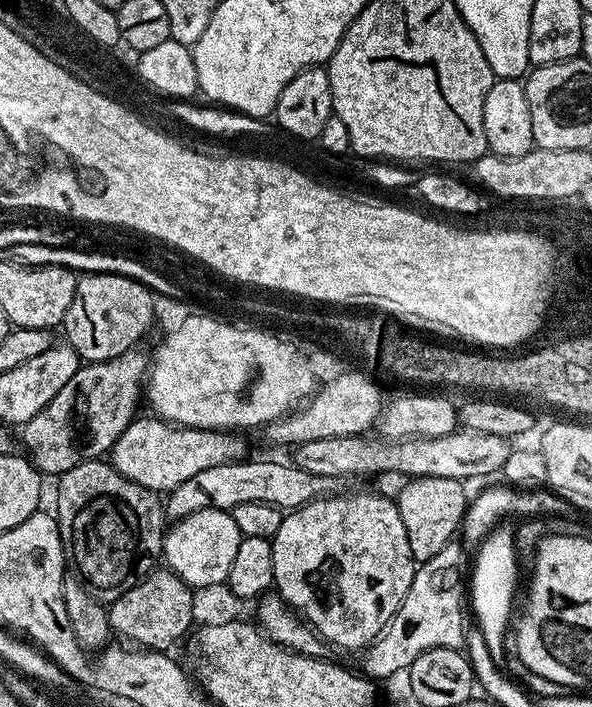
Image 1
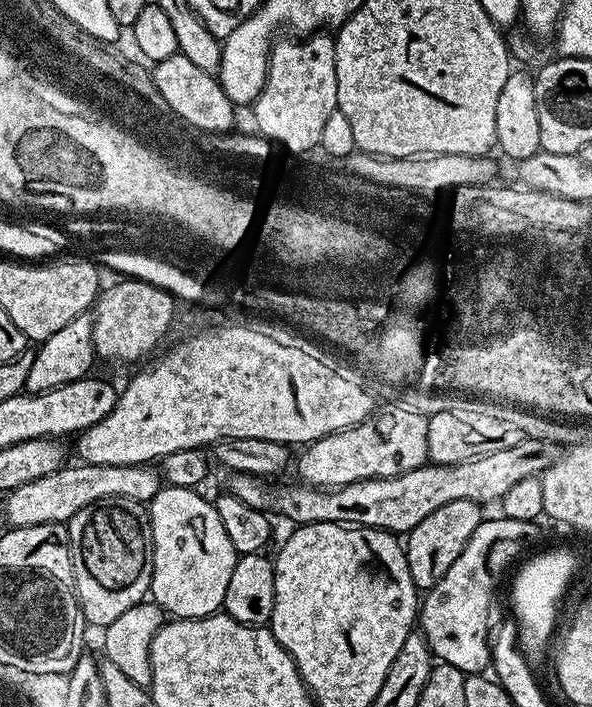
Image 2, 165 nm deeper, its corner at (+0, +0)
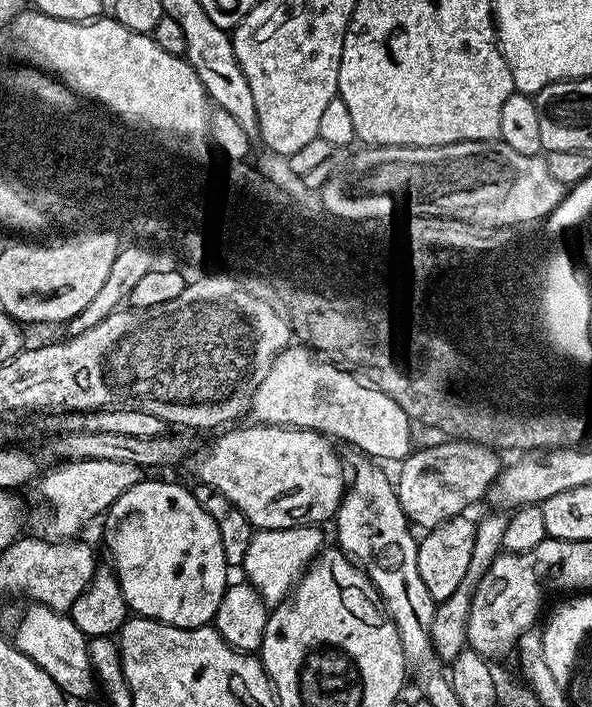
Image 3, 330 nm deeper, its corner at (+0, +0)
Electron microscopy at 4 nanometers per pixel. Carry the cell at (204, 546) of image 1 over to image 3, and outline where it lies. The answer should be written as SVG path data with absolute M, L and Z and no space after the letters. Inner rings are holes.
M139 480L113 502L102 523L116 587L135 615L179 628L202 628L215 621L218 602L222 602L222 594L230 583L230 569L226 554L222 554L222 538L218 538L214 518L198 506L187 487L168 480Z

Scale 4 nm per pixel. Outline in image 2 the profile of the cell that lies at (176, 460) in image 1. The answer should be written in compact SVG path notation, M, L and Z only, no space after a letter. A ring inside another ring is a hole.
M76 462L73 468L63 466L25 485L18 486L3 497L4 516L14 528L39 524L64 524L74 513L102 498L130 498L147 502L159 494L162 477L155 467L146 464L98 466Z

